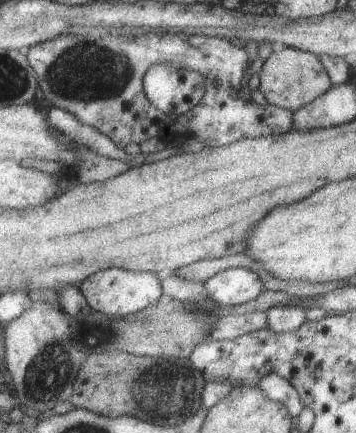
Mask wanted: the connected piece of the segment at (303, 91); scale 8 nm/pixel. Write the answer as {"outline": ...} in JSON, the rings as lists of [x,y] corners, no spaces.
{"outline":[[[285,46],[281,51],[270,53],[259,71],[259,90],[267,103],[291,112],[300,110],[315,97],[330,89],[331,85],[328,73],[322,67],[320,59],[313,53],[293,47]]]}

